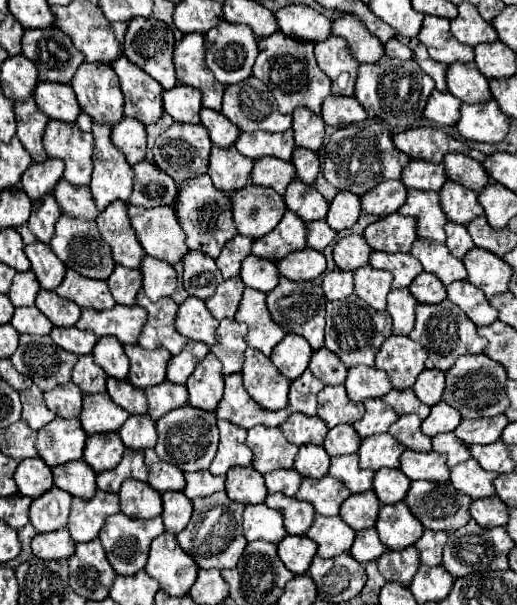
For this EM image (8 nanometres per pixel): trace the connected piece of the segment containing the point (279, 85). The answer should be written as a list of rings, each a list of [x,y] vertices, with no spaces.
[[[279,30],[273,36],[259,40],[259,56],[253,66],[253,76],[269,86],[279,104],[279,112],[283,114],[293,114],[297,106],[307,106],[313,114],[319,114],[321,102],[331,94],[331,80],[319,70],[313,56],[313,44],[295,40]]]

